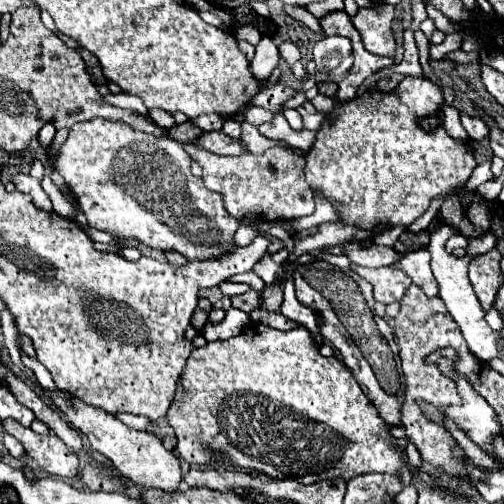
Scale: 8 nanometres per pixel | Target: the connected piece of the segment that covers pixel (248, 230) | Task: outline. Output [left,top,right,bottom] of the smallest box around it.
[233,226,255,246]

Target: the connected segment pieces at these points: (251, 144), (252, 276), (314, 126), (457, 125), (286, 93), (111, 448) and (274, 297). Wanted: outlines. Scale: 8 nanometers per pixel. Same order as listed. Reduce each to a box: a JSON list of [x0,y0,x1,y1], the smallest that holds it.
[[241,122,289,154],[226,271,265,293],[297,106,323,130],[441,102,469,142],[253,82,297,114],[43,390,181,492],[261,282,283,312]]

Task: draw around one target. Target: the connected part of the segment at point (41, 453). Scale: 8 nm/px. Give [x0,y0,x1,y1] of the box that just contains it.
[3,422,79,478]

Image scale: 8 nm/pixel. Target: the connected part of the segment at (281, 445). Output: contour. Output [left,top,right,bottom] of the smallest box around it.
[167,322,407,484]

